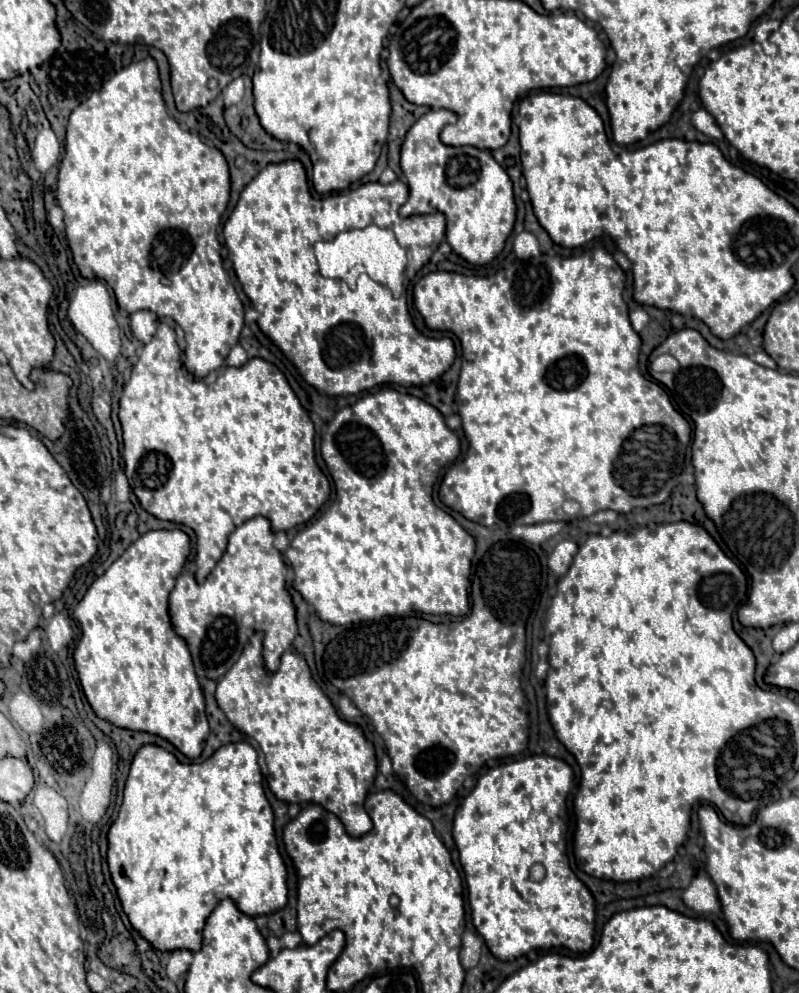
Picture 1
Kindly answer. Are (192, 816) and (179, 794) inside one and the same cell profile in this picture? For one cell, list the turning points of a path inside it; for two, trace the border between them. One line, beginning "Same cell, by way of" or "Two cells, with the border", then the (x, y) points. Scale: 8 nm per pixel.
Same cell, by way of (189, 805)

